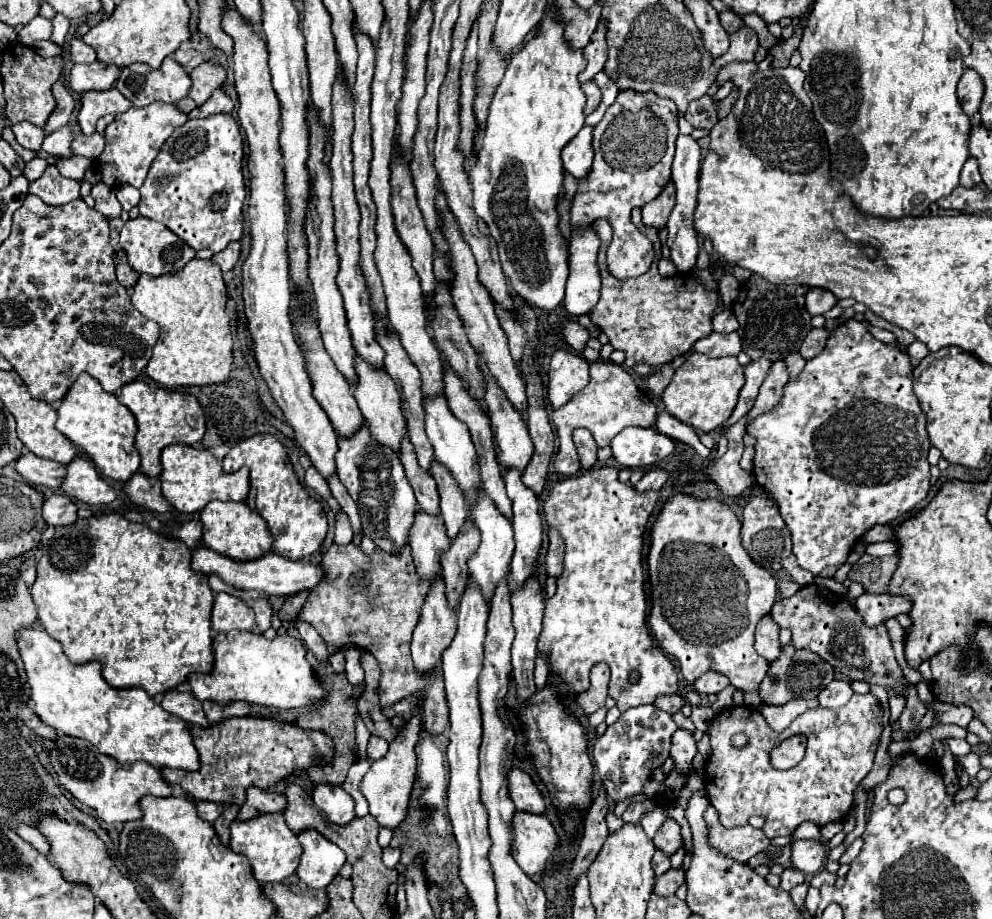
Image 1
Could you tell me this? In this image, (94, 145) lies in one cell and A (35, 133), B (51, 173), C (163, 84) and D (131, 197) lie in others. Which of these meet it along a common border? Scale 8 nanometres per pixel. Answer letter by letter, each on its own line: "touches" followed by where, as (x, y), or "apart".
A: apart
B: apart
C: apart
D: apart

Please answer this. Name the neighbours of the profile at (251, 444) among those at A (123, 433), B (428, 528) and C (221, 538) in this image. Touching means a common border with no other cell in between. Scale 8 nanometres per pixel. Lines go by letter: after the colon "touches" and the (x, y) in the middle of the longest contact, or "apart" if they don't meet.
A: apart
B: apart
C: touches (265, 521)

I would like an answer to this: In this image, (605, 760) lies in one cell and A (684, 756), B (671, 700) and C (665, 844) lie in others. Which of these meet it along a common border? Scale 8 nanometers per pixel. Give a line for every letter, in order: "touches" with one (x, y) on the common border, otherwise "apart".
A: touches (670, 742)
B: touches (661, 709)
C: apart

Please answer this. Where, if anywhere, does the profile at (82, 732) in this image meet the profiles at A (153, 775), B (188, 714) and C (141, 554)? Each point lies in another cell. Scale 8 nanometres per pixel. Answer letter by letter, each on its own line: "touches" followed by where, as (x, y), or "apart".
A: touches (109, 755)
B: touches (172, 713)
C: touches (93, 661)

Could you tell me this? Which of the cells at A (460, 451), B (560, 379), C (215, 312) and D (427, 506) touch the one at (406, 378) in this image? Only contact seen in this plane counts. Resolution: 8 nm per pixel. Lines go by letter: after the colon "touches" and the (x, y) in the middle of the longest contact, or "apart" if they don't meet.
A: touches (424, 428)
B: apart
C: apart
D: touches (416, 454)

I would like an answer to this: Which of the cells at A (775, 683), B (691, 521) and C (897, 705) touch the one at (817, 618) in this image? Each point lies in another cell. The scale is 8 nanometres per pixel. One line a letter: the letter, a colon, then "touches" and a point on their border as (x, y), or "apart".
A: touches (815, 653)
B: touches (773, 605)
C: touches (895, 694)

